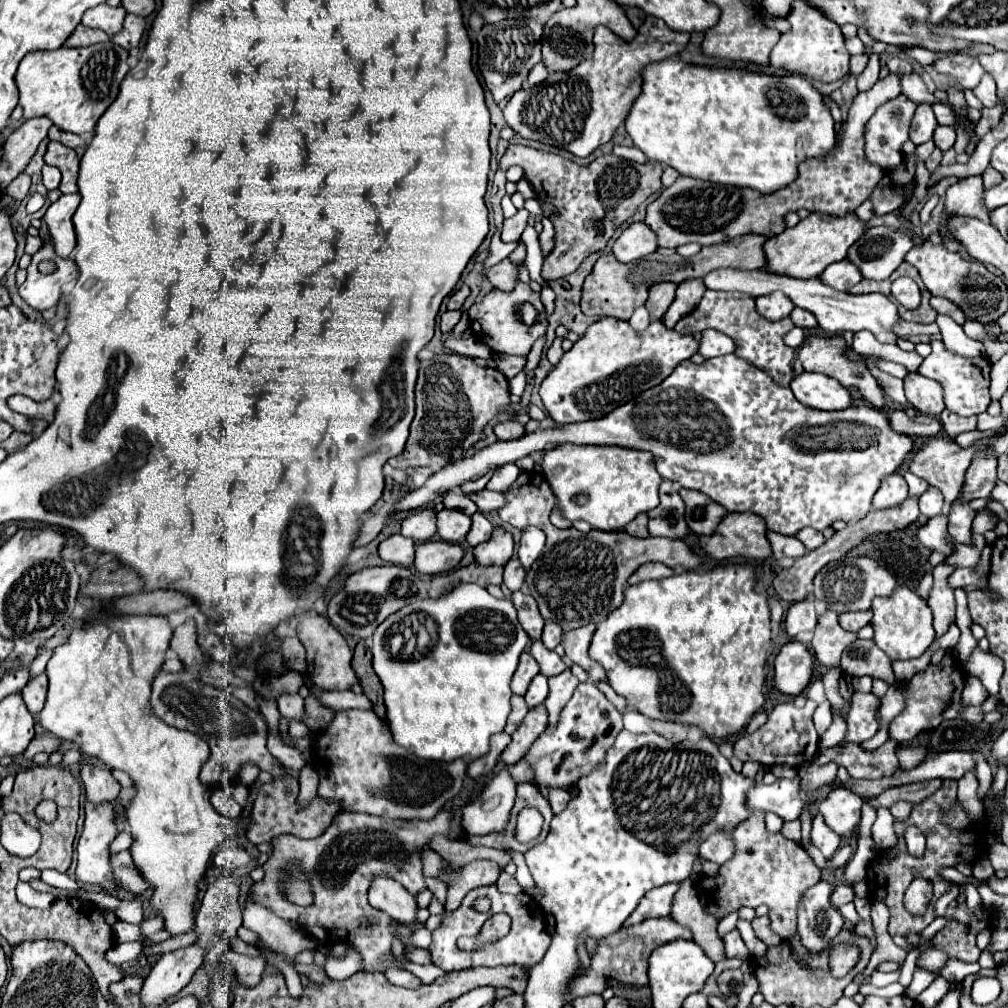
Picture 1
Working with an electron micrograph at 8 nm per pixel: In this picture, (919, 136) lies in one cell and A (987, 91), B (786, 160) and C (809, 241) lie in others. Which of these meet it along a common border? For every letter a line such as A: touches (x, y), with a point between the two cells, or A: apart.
A: apart
B: apart
C: apart

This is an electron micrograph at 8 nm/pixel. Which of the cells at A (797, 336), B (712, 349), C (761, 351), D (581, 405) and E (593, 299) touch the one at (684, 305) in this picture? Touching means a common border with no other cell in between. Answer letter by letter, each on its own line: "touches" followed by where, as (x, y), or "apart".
A: apart
B: apart
C: touches (691, 310)
D: touches (666, 325)
E: touches (690, 279)

